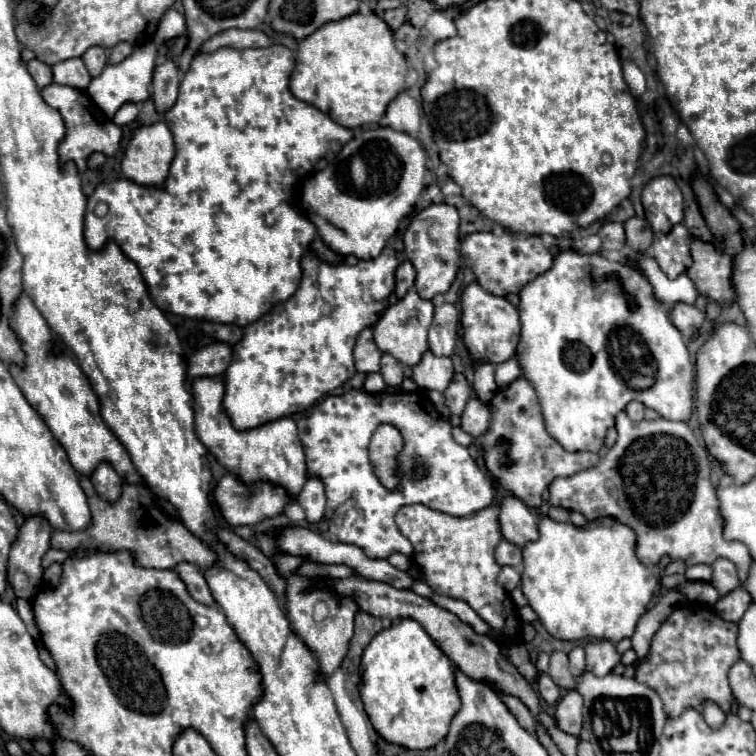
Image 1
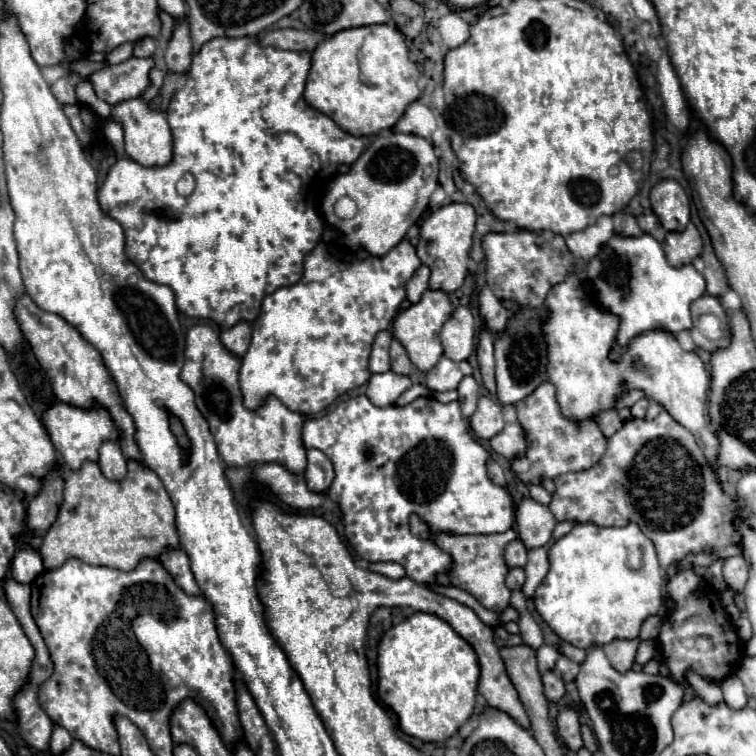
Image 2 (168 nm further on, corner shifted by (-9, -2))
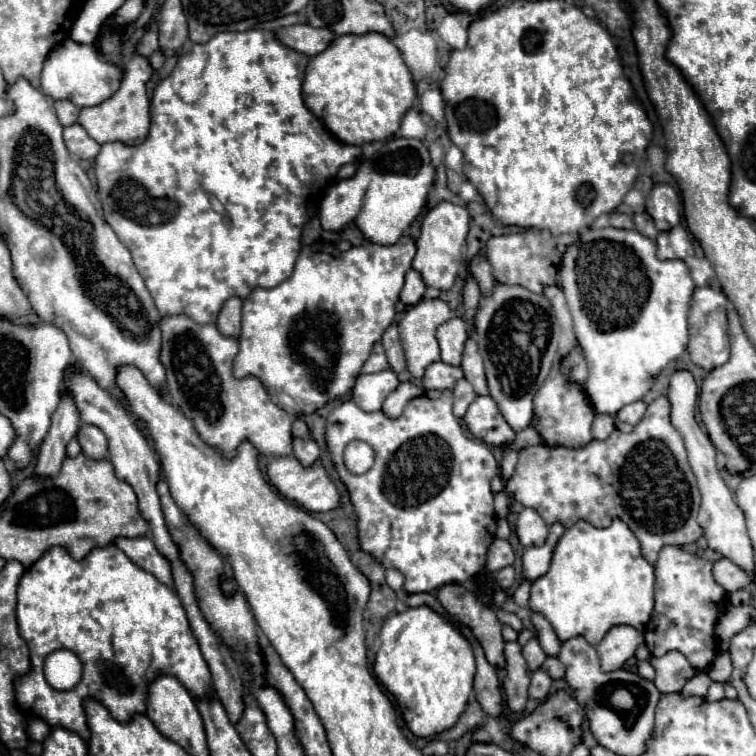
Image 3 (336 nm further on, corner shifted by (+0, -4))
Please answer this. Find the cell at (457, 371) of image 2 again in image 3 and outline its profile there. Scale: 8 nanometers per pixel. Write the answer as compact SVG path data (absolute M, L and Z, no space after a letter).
M437 361L437 363L431 363L423 375L423 387L425 389L437 389L437 391L443 391L443 389L453 389L455 381L463 377L463 369L461 367L453 367L453 365L447 365L443 361Z

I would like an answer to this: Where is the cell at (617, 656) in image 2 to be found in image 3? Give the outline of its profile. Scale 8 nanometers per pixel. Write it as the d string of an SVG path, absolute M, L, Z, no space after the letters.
M629 625L611 627L605 635L605 639L597 645L597 653L601 657L601 669L603 671L623 669L627 659L631 659L635 655L637 647L643 641L645 641L643 633Z

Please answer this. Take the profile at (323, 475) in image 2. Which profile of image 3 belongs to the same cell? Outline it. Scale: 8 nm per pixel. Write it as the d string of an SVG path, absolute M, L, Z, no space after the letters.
M293 437L293 455L303 463L303 465L311 465L315 459L319 459L319 447L315 443L315 439L297 439Z

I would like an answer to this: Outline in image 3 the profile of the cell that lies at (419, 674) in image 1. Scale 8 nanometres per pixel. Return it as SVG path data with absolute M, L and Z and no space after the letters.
M429 605L409 607L407 611L395 613L385 621L379 639L381 639L381 647L377 651L375 665L373 665L375 677L395 697L411 733L417 737L431 737L453 727L461 717L461 713L465 711L467 699L473 689L473 677L475 677L473 647L471 641L461 633L457 623L443 613L437 613Z

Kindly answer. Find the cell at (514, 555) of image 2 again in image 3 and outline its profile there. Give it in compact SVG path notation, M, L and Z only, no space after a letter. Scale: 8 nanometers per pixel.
M495 539L489 547L489 555L487 555L487 565L485 569L495 573L507 565L513 565L515 561L515 553L513 553L513 547L509 545L509 541L503 541L503 539Z

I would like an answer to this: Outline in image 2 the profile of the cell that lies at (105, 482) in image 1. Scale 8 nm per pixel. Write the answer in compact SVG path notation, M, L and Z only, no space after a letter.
M112 441L102 443L98 465L102 473L112 481L122 481L122 477L126 477L126 457L122 455L122 449Z

